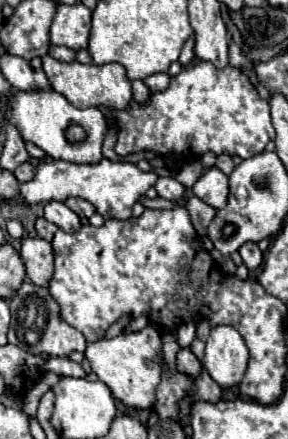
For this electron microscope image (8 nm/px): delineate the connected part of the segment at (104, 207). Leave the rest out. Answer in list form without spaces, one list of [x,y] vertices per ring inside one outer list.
[[[52,160],[42,162],[36,168],[36,174],[32,180],[20,184],[20,200],[28,206],[50,202],[50,200],[68,200],[68,198],[84,198],[94,204],[94,208],[106,218],[114,220],[128,220],[132,216],[132,206],[140,196],[146,194],[148,188],[156,182],[154,172],[142,172],[134,164],[120,164],[102,160],[100,164],[72,164],[64,160]]]

